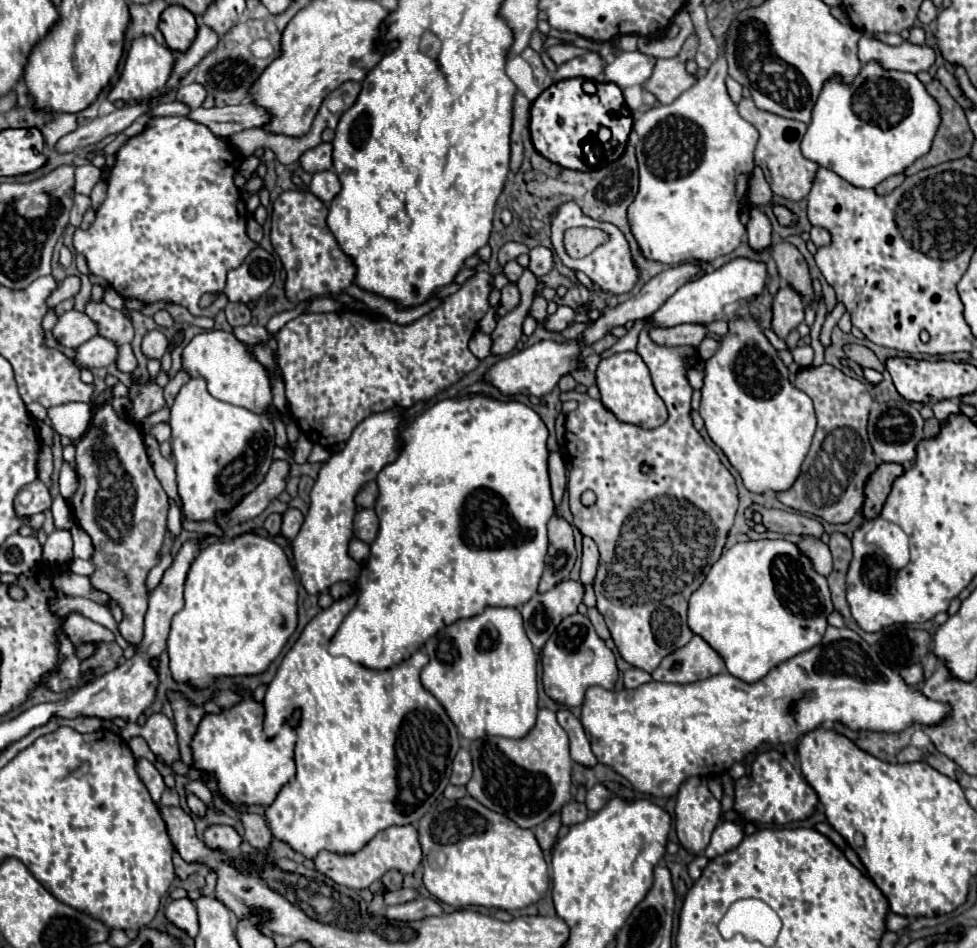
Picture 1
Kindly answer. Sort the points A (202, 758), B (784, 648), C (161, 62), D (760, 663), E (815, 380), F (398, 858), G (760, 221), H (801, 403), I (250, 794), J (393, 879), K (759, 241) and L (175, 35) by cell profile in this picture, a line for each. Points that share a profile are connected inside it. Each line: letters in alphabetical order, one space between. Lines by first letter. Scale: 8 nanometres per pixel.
A I
B D
C
E
F
G K
H
J
L

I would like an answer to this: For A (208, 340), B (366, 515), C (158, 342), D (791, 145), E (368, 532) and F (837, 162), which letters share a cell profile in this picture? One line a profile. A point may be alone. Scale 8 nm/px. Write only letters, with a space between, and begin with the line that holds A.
A
B E
C
D
F

